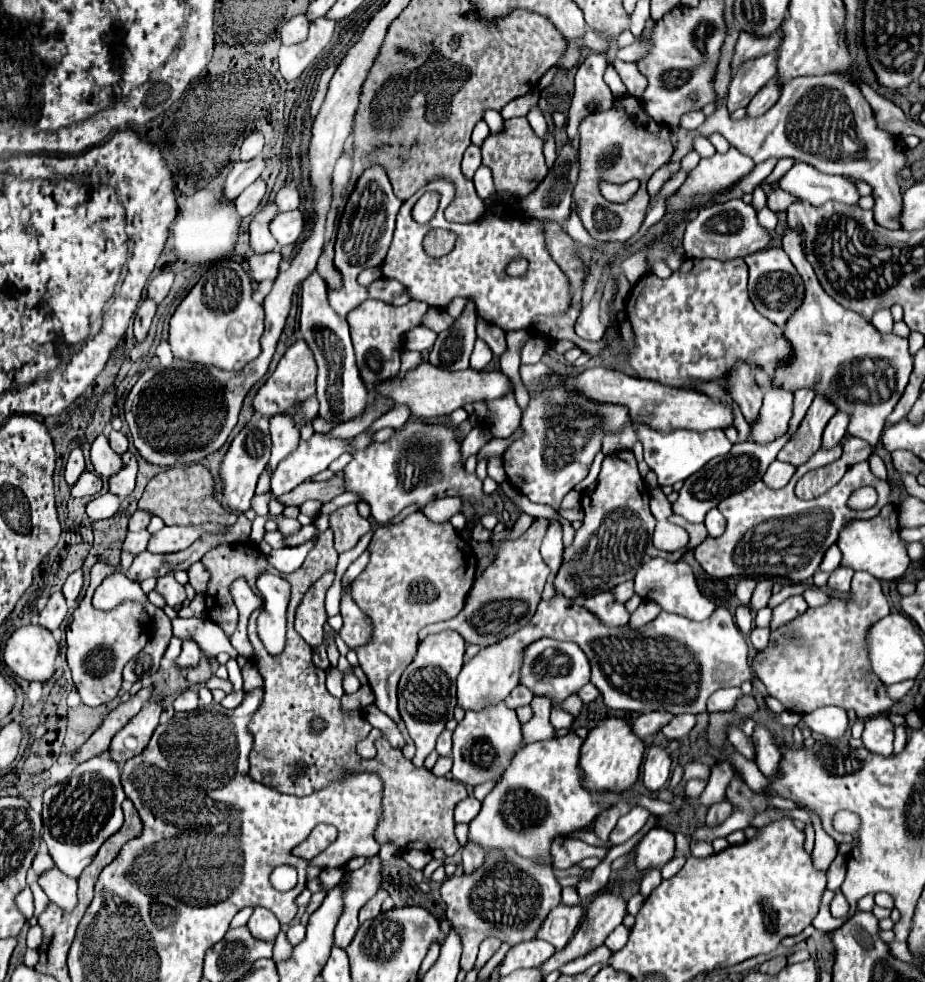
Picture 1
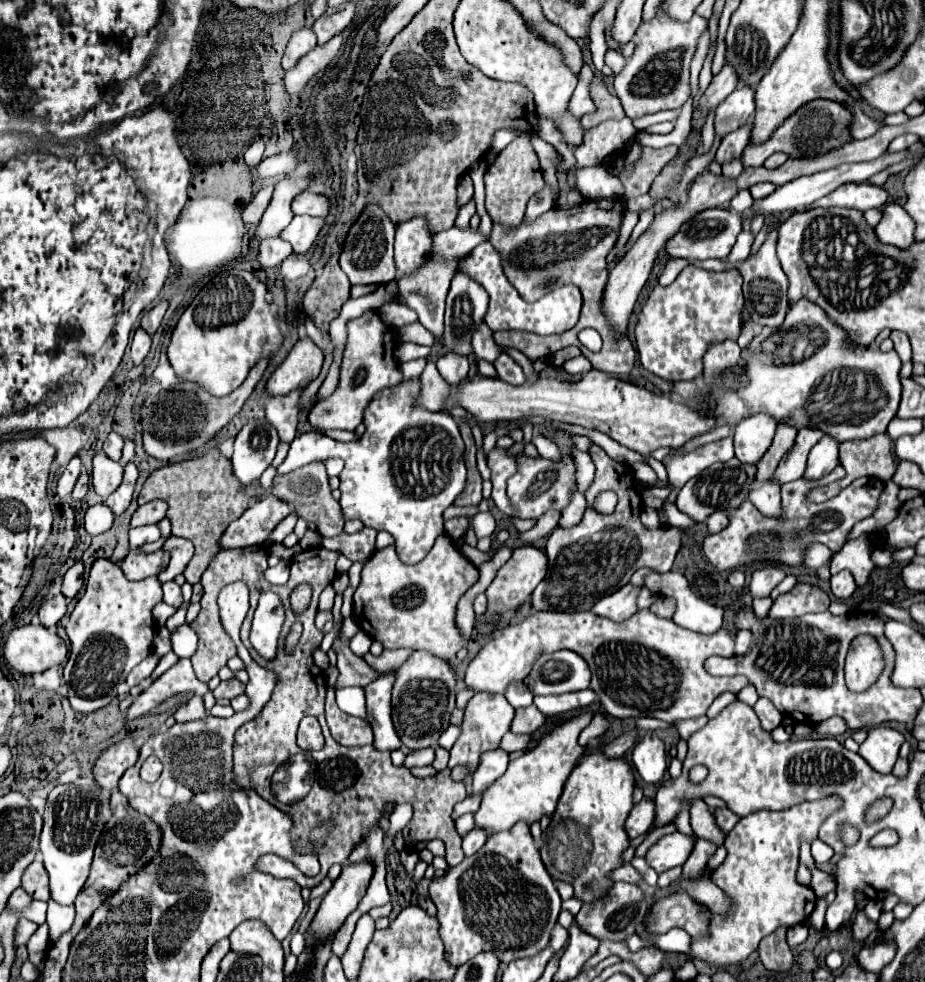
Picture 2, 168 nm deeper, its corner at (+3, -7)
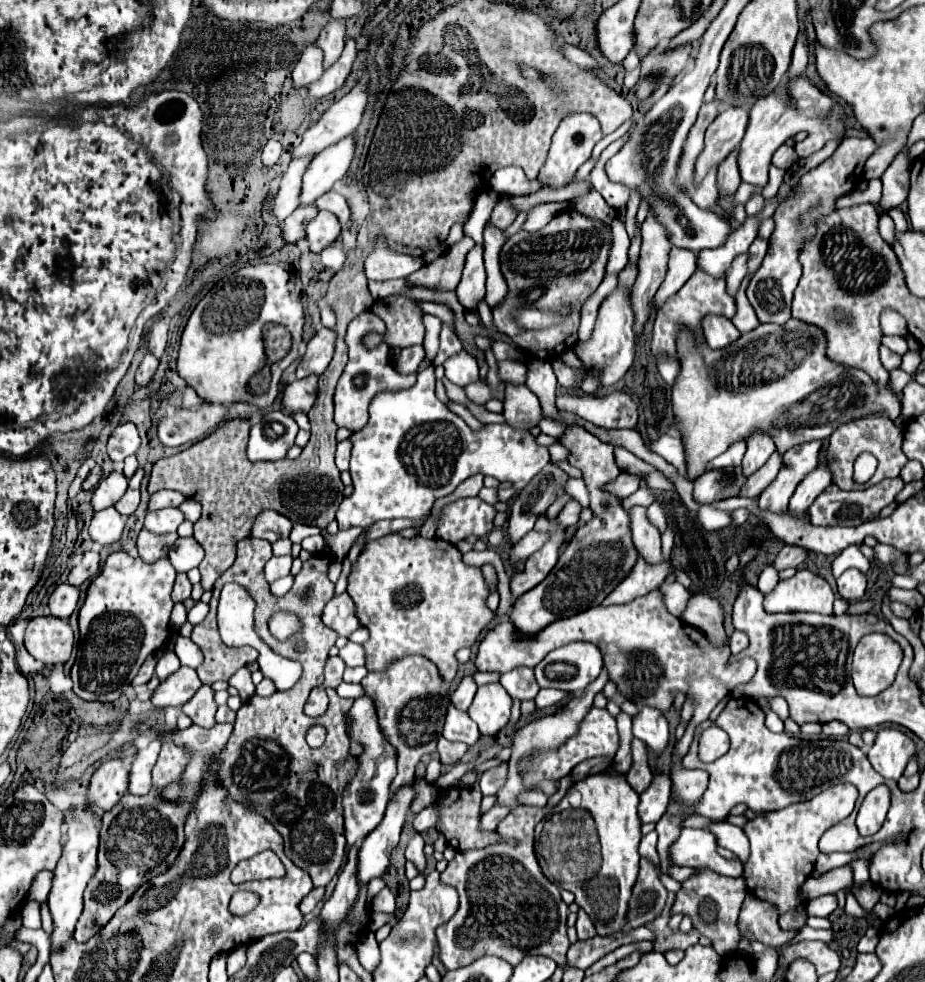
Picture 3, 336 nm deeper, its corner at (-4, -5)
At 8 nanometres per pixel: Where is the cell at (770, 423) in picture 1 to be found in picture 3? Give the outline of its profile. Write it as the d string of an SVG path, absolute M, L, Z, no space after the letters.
M754 432L752 436L748 436L746 438L746 446L748 448L746 448L746 454L744 454L742 468L744 468L744 474L750 476L760 466L766 464L766 460L776 450L776 446L774 446L774 440L768 434L764 434L764 432Z

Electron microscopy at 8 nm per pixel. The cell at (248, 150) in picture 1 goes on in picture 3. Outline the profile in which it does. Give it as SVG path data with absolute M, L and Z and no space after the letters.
M268 140L266 146L264 146L264 150L262 150L262 164L264 166L274 166L278 162L280 154L282 154L280 142L278 140Z

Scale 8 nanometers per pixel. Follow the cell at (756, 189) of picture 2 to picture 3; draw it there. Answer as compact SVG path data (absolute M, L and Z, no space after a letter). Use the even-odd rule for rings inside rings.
M804 74L794 80L786 78L772 94L764 96L752 106L750 126L746 128L744 140L740 144L740 154L738 154L738 168L740 168L742 182L764 188L768 184L768 166L772 154L776 152L778 146L782 146L788 138L798 134L800 130L806 130L808 136L804 141L795 144L799 158L808 157L822 150L830 140L842 142L848 132L844 108L830 96L822 94L822 90L818 90L818 86L812 84ZM826 114L830 114L830 120L822 120Z

